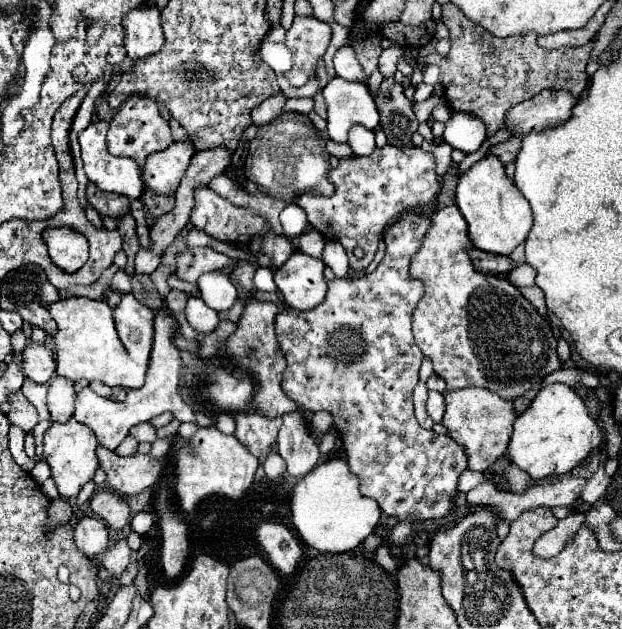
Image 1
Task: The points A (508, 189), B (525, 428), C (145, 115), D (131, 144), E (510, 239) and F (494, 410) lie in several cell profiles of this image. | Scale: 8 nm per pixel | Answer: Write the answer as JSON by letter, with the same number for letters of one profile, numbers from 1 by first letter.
{"A":1,"B":2,"C":3,"D":3,"E":1,"F":4}

